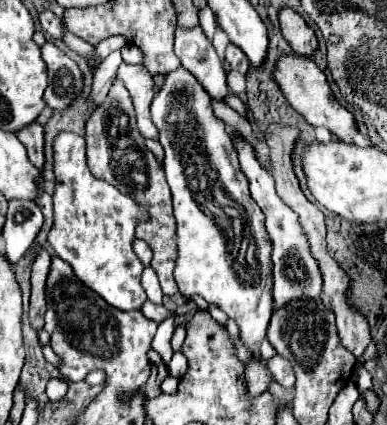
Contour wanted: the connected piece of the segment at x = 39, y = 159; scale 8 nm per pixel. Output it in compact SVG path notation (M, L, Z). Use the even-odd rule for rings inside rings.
M33 122L29 126L25 126L23 130L17 132L17 138L25 144L27 152L29 152L29 160L43 172L43 164L45 164L45 152L43 152L43 146L45 146L45 130L41 124Z

